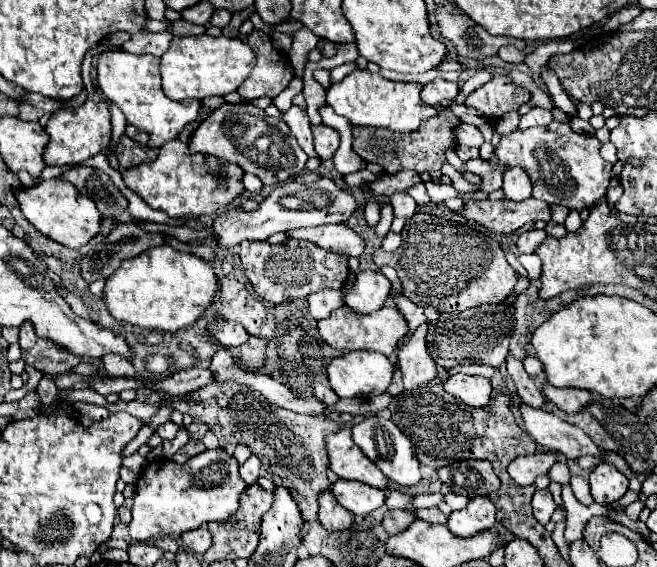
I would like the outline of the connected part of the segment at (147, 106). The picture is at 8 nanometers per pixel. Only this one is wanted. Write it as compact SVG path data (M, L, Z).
M104 52L98 56L98 84L102 94L112 100L122 114L126 116L126 122L136 126L138 130L146 132L150 136L148 146L158 150L168 140L176 140L180 132L200 120L202 102L200 100L170 100L164 96L160 88L160 60L156 56L136 56L130 52Z

